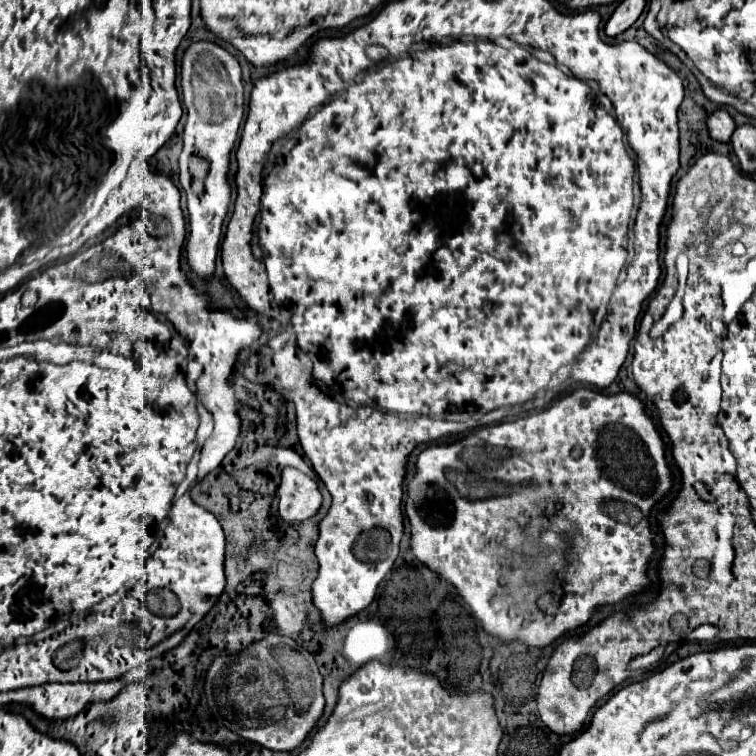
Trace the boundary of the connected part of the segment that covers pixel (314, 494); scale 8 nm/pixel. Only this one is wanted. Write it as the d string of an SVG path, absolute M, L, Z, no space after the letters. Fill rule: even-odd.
M286 467L278 485L278 515L282 521L306 521L318 513L322 495L318 483L306 473Z

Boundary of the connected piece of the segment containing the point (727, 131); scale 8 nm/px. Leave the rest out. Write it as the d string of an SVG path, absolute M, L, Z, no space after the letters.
M718 109L708 117L708 133L714 141L730 143L730 135L734 133L734 129L736 129L734 119L726 111Z

